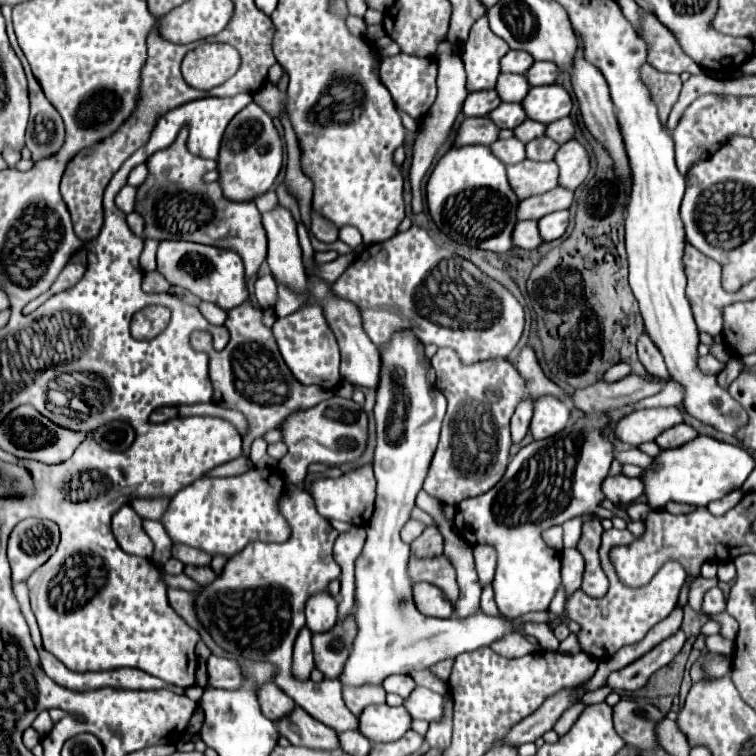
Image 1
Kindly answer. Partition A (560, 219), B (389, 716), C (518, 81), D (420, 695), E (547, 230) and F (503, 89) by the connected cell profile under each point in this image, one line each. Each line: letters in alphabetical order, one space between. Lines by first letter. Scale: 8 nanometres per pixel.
A E
B
C F
D

